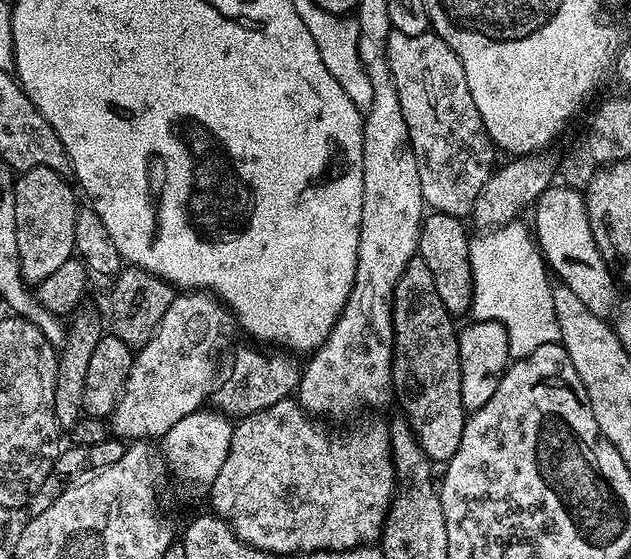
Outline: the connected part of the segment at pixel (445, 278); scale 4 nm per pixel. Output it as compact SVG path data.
M427 212L422 218L422 230L418 240L417 256L428 263L432 271L432 280L440 294L440 303L450 312L451 317L469 314L470 304L474 302L474 270L472 268L472 248L470 237L466 234L463 218L453 217L447 213Z

